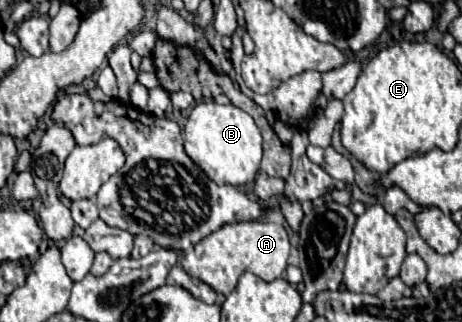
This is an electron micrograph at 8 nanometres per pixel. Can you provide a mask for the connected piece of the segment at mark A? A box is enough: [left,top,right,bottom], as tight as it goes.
[180,220,290,296]

